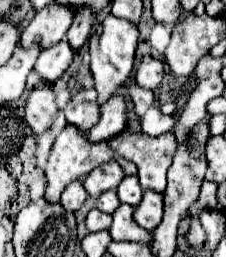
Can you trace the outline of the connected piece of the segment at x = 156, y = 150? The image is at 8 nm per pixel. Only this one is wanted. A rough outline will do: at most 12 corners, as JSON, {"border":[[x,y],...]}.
{"border":[[172,131],[120,133],[108,145],[138,167],[142,189],[164,193]]}

